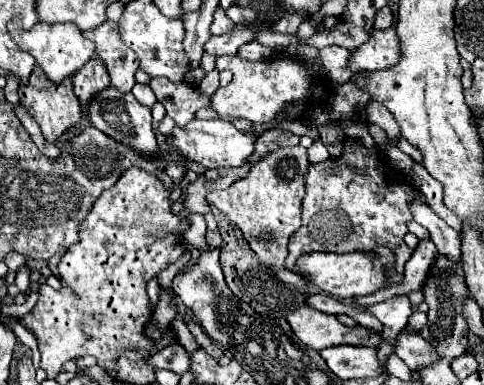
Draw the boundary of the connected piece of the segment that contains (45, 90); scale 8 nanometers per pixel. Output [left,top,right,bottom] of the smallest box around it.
[20,67,82,143]

